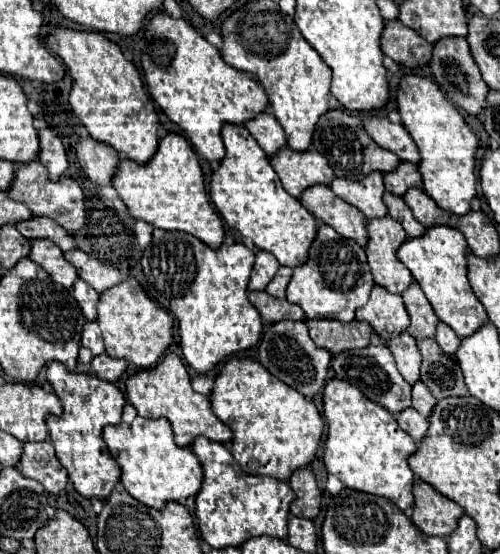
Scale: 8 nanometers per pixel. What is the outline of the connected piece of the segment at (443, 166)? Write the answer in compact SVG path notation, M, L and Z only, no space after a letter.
M411 74L405 76L397 90L397 110L401 114L403 126L415 140L421 152L421 176L425 192L443 210L465 216L471 212L471 200L477 196L475 188L475 154L479 148L477 136L467 126L463 114L453 108L445 94L431 80Z

